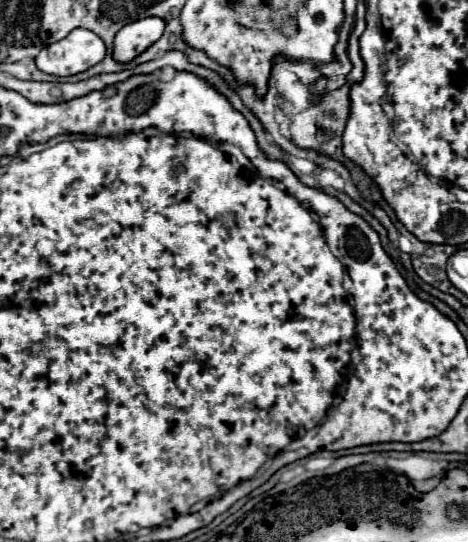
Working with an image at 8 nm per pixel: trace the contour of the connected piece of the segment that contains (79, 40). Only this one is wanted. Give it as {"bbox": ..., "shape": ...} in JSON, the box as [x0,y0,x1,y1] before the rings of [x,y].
{"bbox":[36,28,106,76],"shape":[[[76,28],[36,56],[38,70],[54,76],[72,76],[98,64],[106,54],[104,42],[86,28]]]}

